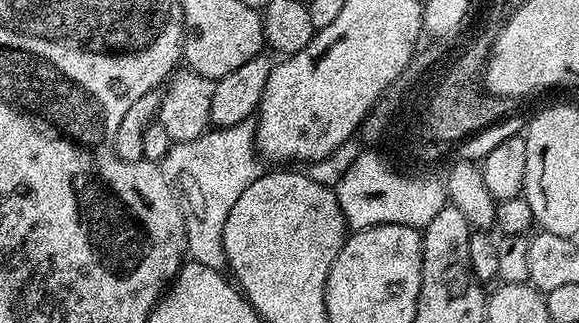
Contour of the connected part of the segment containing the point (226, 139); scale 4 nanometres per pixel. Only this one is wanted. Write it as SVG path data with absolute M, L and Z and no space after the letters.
M250 121L207 129L194 140L174 143L160 162L161 173L180 205L186 249L195 263L219 269L226 267L222 241L224 221L240 193L264 174L263 160L254 146L254 129L255 124Z

